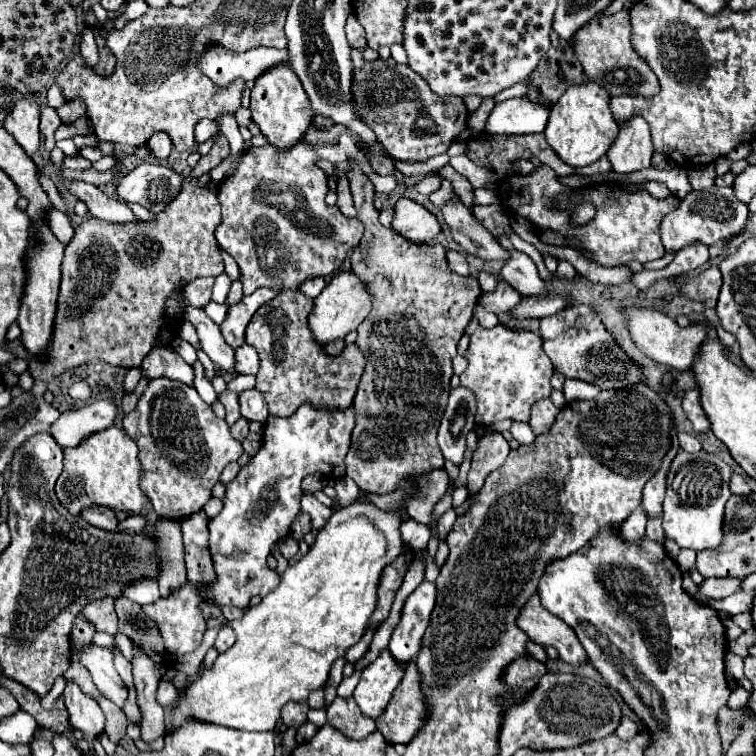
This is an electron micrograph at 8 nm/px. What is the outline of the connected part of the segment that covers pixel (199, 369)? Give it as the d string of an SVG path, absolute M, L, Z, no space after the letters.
M196 360L196 362L192 364L192 368L194 368L194 388L196 388L196 392L198 392L198 394L200 394L200 396L202 396L202 398L208 402L208 404L216 402L218 394L214 392L214 388L212 388L210 380L206 378L202 362L200 362L200 360Z

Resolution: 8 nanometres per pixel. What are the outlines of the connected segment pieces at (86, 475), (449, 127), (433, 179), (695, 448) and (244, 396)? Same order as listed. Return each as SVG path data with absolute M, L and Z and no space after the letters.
M110 426L86 438L78 448L64 450L64 472L56 482L56 496L70 514L78 514L88 506L108 506L126 514L140 514L150 502L140 490L142 464L138 460L138 446L128 434Z
M394 58L366 62L362 70L354 70L352 98L356 98L356 114L370 126L394 160L422 162L430 156L444 154L448 146L466 130L468 108L462 98L440 98L428 84L406 64L398 64Z
M434 174L434 176L426 176L422 182L416 184L416 190L422 192L422 194L432 194L434 190L440 188L440 182L442 182L442 176L440 174Z
M680 434L678 440L680 440L680 448L684 452L700 452L702 450L702 444L698 442L698 438L694 438L690 434Z
M256 388L240 392L240 412L248 422L266 422L268 408L264 396Z

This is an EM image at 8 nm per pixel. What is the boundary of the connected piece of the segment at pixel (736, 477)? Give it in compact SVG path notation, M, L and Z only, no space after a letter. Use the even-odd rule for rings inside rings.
M732 474L730 490L732 490L734 494L750 494L750 488L748 488L748 484L744 482L744 478L742 478L740 474Z

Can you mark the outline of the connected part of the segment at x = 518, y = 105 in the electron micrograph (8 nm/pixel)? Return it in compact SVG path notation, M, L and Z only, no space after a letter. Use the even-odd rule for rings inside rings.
M512 98L512 100L504 100L492 108L485 123L485 131L492 135L540 134L544 132L546 124L548 124L548 108L544 108L542 104L530 102L528 98Z

